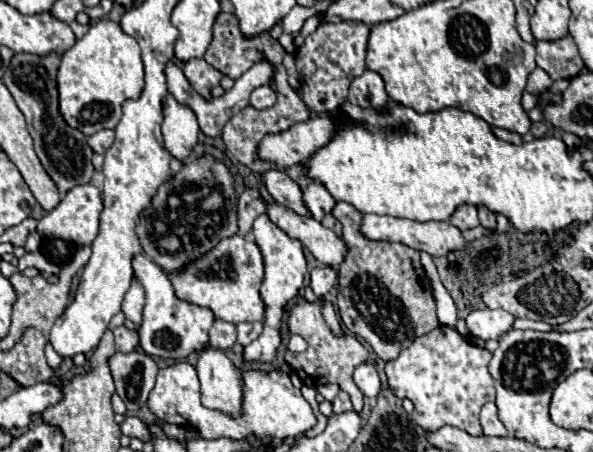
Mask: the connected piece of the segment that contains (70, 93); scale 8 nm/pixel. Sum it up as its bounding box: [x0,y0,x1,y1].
[58,20,144,136]

